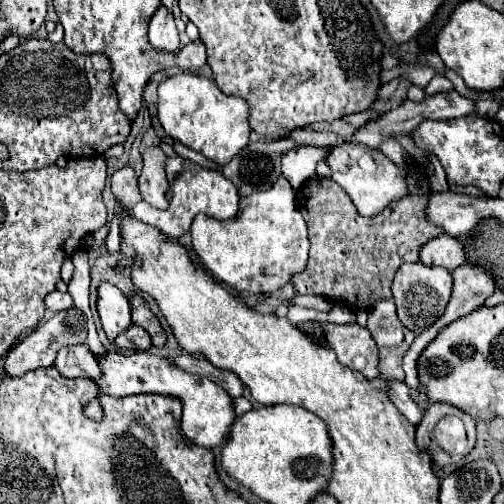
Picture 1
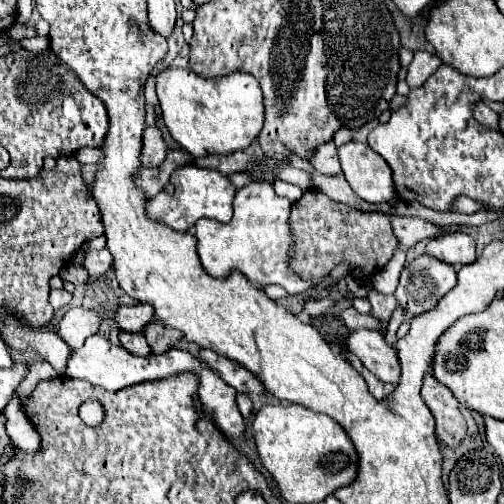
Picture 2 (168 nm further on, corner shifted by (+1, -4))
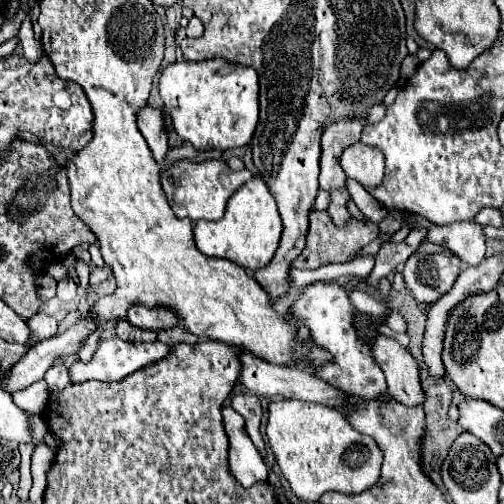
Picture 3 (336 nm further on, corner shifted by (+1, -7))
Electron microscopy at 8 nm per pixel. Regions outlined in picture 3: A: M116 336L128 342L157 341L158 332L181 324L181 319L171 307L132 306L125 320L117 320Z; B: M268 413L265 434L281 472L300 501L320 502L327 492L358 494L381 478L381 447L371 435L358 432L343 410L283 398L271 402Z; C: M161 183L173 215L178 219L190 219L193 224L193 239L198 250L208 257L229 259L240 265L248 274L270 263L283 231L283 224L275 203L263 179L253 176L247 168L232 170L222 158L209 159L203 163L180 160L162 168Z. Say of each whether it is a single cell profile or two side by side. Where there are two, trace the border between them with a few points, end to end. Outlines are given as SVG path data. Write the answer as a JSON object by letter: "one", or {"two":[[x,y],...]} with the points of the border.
{"A":{"two":[[125,320],[134,326],[158,331]]},"B":"one","C":{"two":[[253,177],[230,196],[220,218],[200,218],[194,223]]}}

